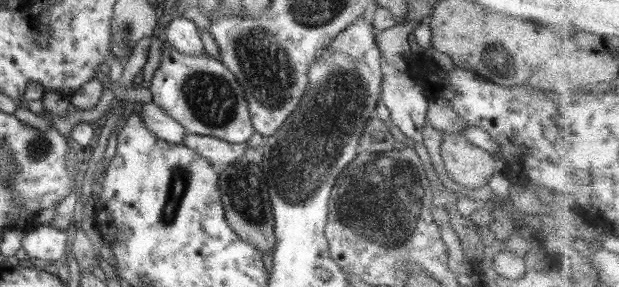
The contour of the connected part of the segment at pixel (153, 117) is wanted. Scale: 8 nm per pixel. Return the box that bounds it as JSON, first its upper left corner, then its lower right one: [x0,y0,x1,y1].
[142,103,186,143]

